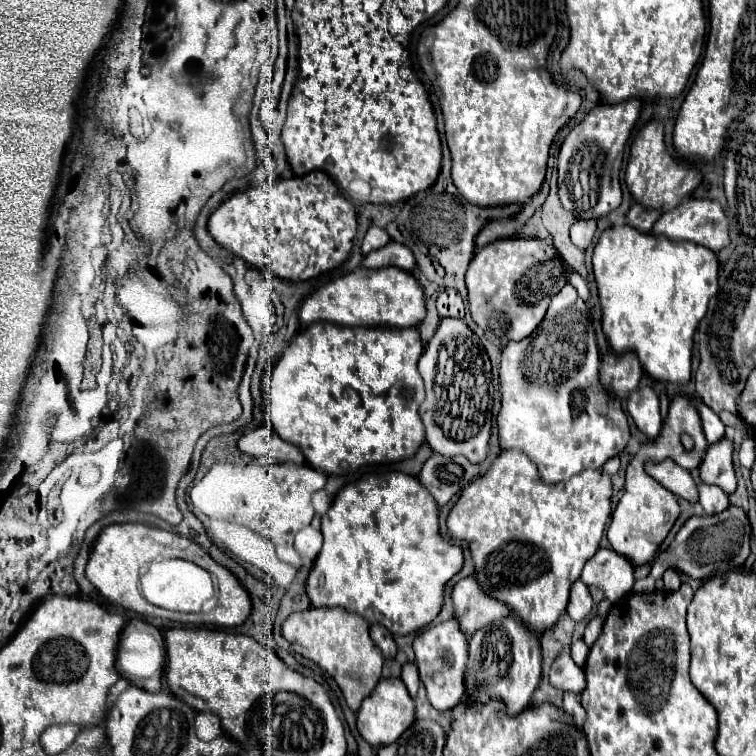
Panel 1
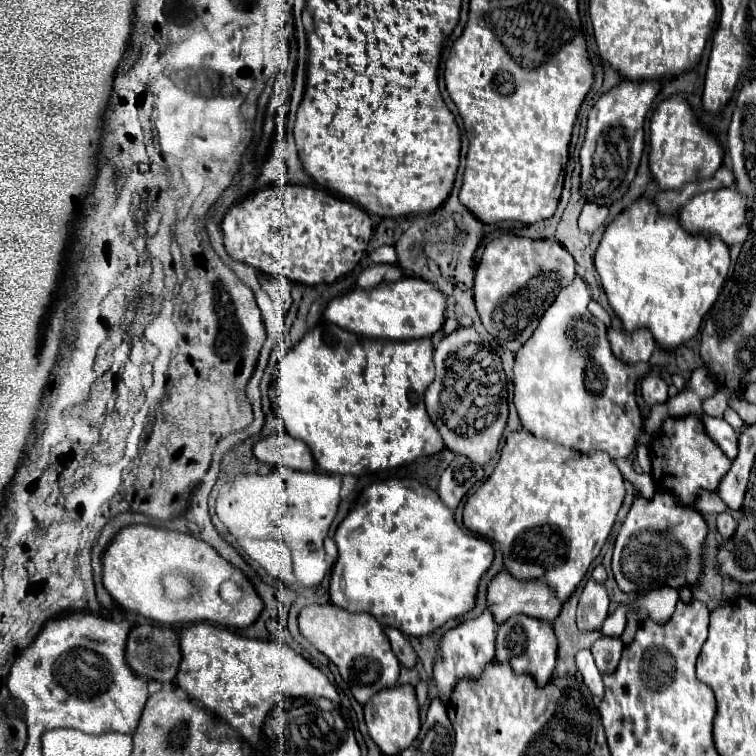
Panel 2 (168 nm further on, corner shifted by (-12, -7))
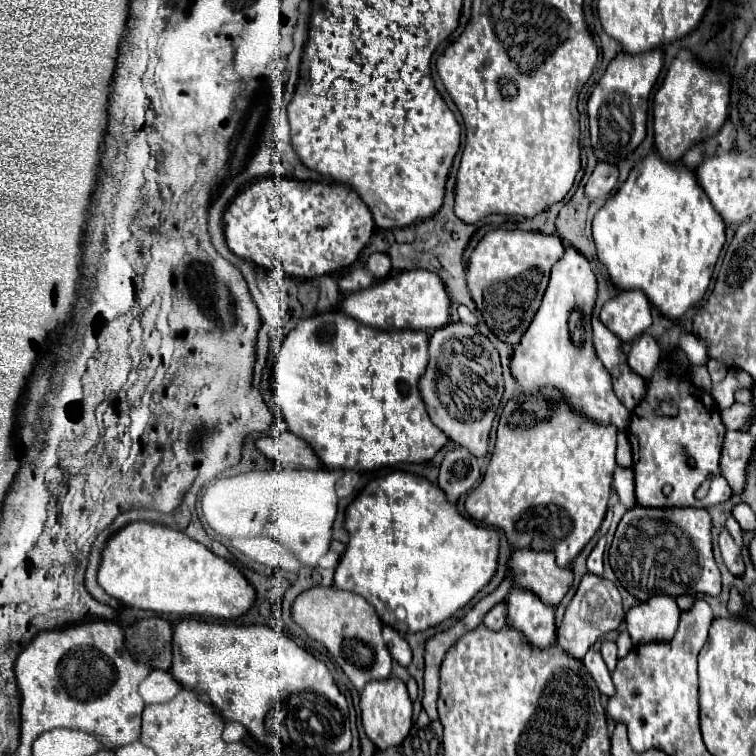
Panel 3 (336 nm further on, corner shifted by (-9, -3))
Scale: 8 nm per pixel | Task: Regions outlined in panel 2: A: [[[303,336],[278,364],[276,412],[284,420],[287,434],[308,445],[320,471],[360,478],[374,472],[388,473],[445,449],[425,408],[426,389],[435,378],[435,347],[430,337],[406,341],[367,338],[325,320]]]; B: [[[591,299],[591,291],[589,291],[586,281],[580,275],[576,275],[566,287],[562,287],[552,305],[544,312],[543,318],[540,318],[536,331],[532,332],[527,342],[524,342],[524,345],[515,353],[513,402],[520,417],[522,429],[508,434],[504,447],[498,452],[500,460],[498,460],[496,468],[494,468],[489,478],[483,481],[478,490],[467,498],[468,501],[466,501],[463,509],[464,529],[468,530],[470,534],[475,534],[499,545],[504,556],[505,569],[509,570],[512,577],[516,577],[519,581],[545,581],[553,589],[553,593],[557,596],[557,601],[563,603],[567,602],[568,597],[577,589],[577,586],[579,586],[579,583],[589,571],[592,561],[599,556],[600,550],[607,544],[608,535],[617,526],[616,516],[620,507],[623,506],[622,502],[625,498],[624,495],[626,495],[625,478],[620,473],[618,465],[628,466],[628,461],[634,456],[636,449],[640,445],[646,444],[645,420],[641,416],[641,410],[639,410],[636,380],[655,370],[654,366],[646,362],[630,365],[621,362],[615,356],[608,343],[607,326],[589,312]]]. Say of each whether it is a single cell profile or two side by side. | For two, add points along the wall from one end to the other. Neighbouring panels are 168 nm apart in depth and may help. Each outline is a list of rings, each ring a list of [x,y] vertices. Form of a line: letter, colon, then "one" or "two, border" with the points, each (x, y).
A: one
B: two, border (522, 427), (537, 437), (553, 440), (582, 452), (604, 451), (617, 465)

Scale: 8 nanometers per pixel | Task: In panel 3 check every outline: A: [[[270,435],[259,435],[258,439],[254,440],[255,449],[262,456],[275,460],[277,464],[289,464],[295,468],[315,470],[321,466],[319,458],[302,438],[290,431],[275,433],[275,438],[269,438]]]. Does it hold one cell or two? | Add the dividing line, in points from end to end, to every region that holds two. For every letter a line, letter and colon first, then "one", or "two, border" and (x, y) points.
A: one

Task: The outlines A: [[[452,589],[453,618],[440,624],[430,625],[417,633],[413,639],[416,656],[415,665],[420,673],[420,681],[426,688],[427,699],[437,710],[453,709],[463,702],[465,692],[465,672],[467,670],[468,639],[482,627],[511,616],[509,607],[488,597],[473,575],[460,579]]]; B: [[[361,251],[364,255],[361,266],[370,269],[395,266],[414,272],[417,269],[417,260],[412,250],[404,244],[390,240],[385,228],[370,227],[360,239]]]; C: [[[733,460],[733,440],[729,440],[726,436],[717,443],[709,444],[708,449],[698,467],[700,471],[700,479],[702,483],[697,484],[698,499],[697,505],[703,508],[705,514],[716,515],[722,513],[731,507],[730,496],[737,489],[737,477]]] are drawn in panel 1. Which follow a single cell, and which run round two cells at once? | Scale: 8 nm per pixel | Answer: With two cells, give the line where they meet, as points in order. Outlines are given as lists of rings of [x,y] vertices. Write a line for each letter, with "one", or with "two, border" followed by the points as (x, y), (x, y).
A: two, border (453, 617), (458, 628), (468, 638)
B: two, border (391, 240), (377, 249), (364, 256)
C: two, border (702, 482), (718, 486), (728, 495)

